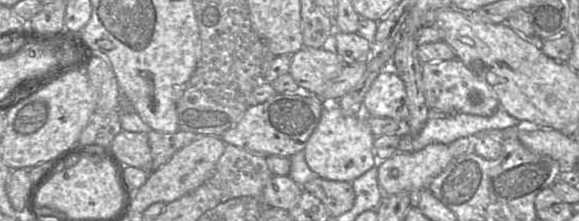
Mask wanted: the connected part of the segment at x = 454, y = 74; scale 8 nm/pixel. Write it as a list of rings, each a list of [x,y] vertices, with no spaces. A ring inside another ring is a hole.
[[[457,58],[425,63],[422,66],[422,81],[428,111],[428,118],[432,116],[445,116],[453,114],[472,114],[480,116],[492,116],[501,107],[497,95],[492,88],[477,74],[472,72],[462,61]]]

